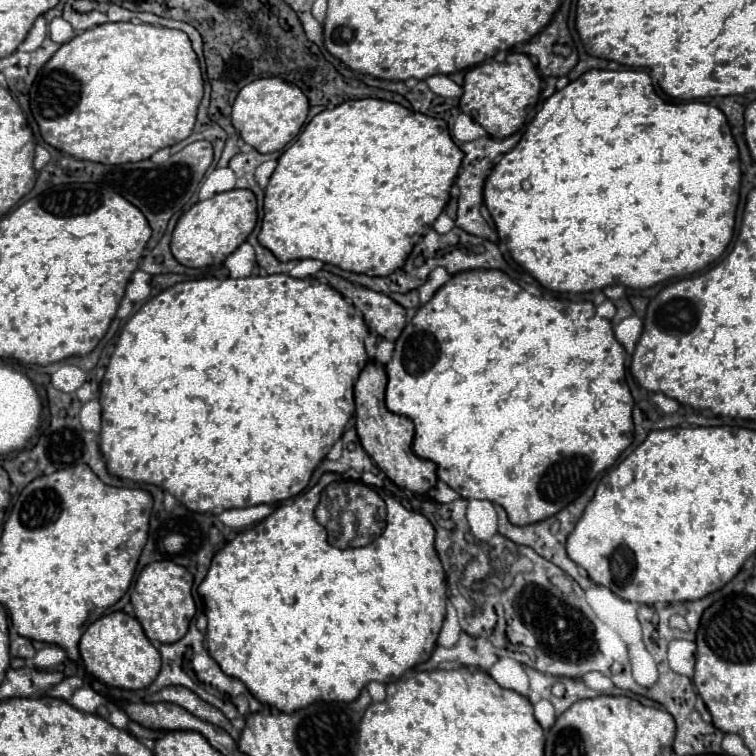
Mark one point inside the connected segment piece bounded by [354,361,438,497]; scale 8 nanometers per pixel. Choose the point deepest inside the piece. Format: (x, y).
(387, 437)

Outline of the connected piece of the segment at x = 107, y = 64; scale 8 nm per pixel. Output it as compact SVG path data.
M104 23L104 25L92 27L92 29L76 35L72 41L64 43L54 53L54 57L42 67L42 71L38 73L38 77L30 89L30 107L32 107L34 119L40 127L40 133L48 145L52 145L58 151L64 151L76 159L86 159L86 161L94 161L94 163L102 163L102 165L122 165L122 163L150 159L156 151L160 151L164 147L172 147L172 145L180 143L182 139L186 139L192 133L192 127L196 123L196 111L198 111L203 94L204 79L202 71L200 71L200 63L190 45L190 39L184 31L166 29L160 25L146 25L146 23Z

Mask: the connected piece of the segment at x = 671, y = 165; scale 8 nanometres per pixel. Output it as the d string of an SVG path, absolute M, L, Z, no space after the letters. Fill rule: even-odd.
M590 69L576 81L568 83L562 91L556 91L546 99L544 107L528 123L522 139L514 149L510 149L500 163L492 169L484 185L484 205L488 207L500 241L508 247L512 259L530 271L538 283L550 291L560 293L586 293L604 289L608 285L622 285L632 289L648 289L662 281L684 277L706 269L714 263L728 247L734 235L734 215L740 195L740 157L738 147L732 139L730 125L718 107L700 101L680 101L668 103L652 87L652 79L642 69Z

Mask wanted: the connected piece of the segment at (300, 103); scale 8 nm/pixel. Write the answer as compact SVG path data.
M266 77L248 83L238 93L232 105L231 122L238 135L258 153L274 153L282 151L298 137L302 125L306 123L308 109L308 99L296 85L290 85L278 77Z

